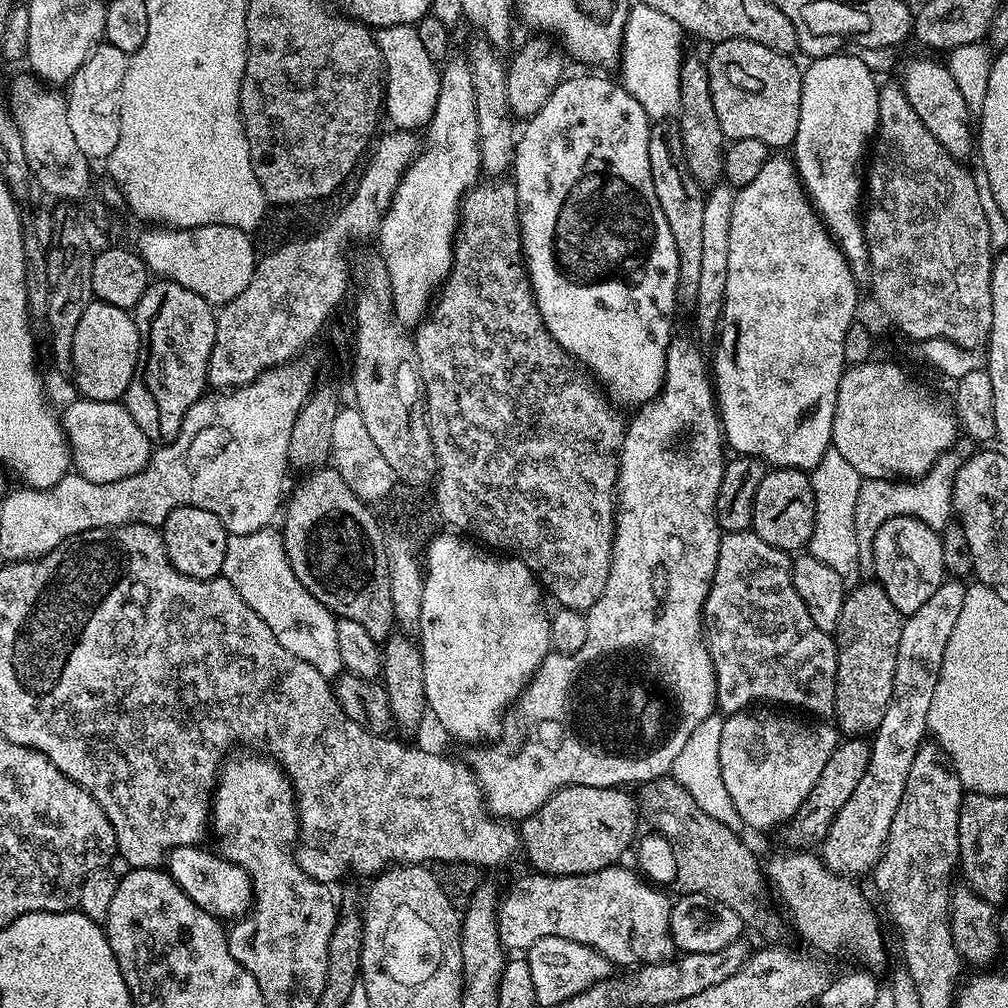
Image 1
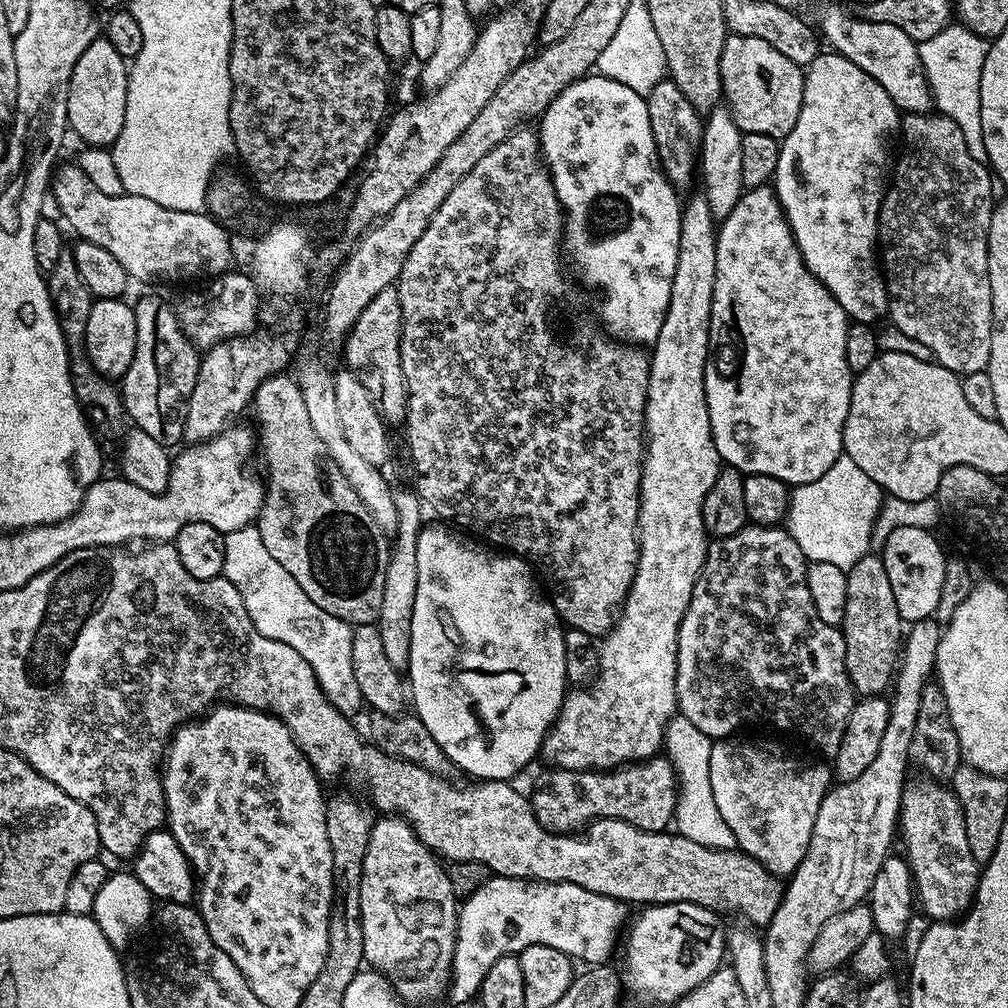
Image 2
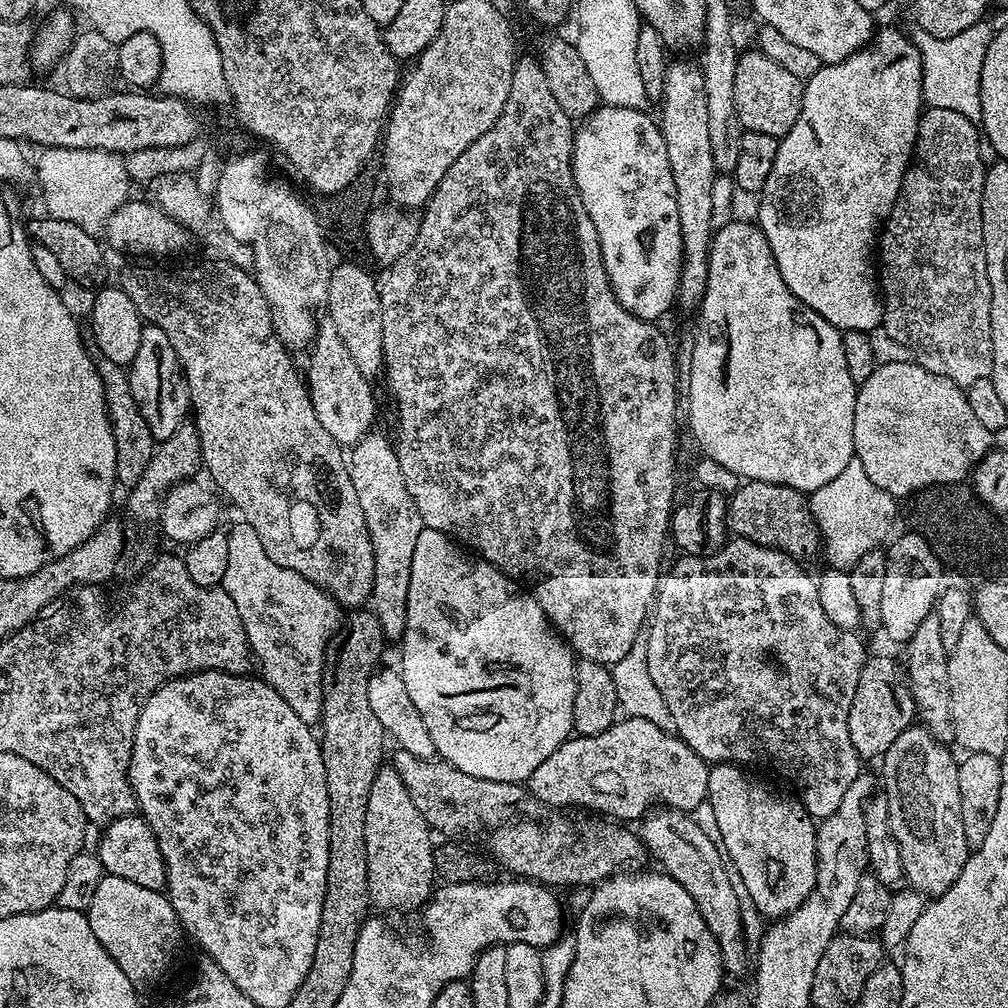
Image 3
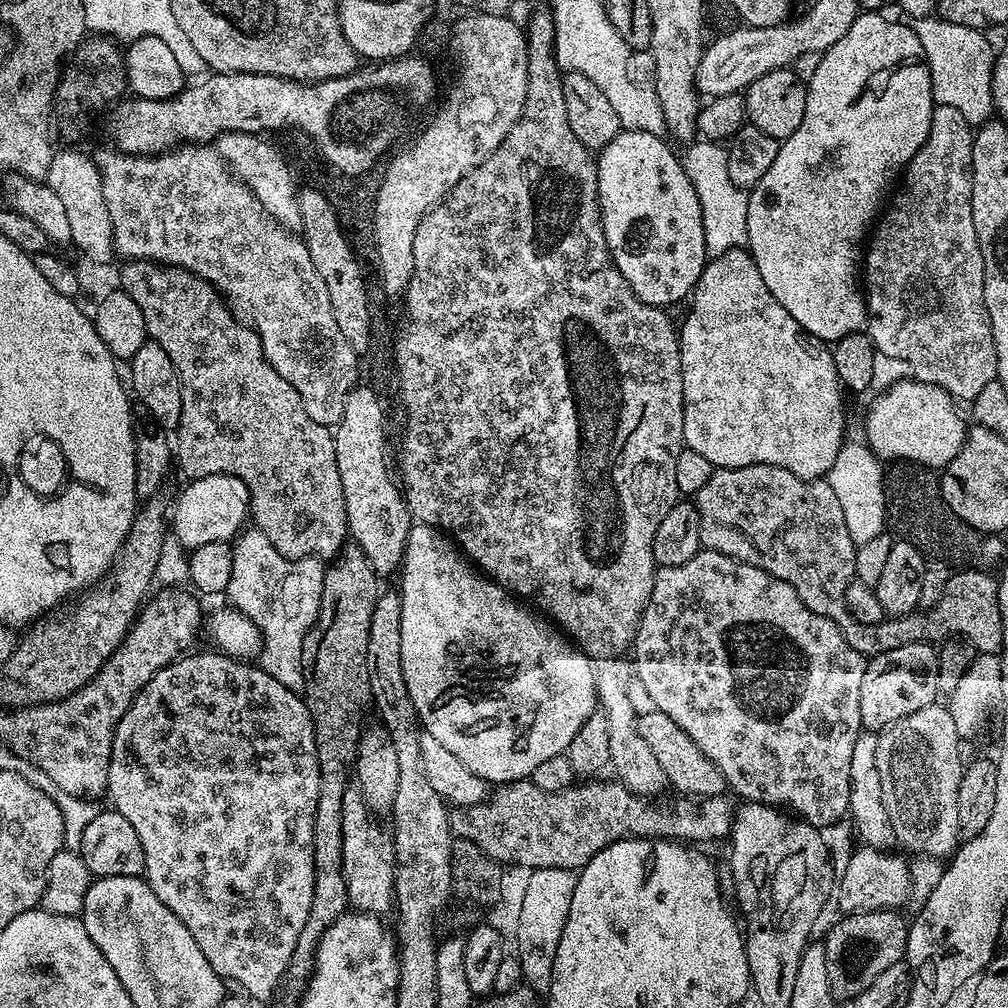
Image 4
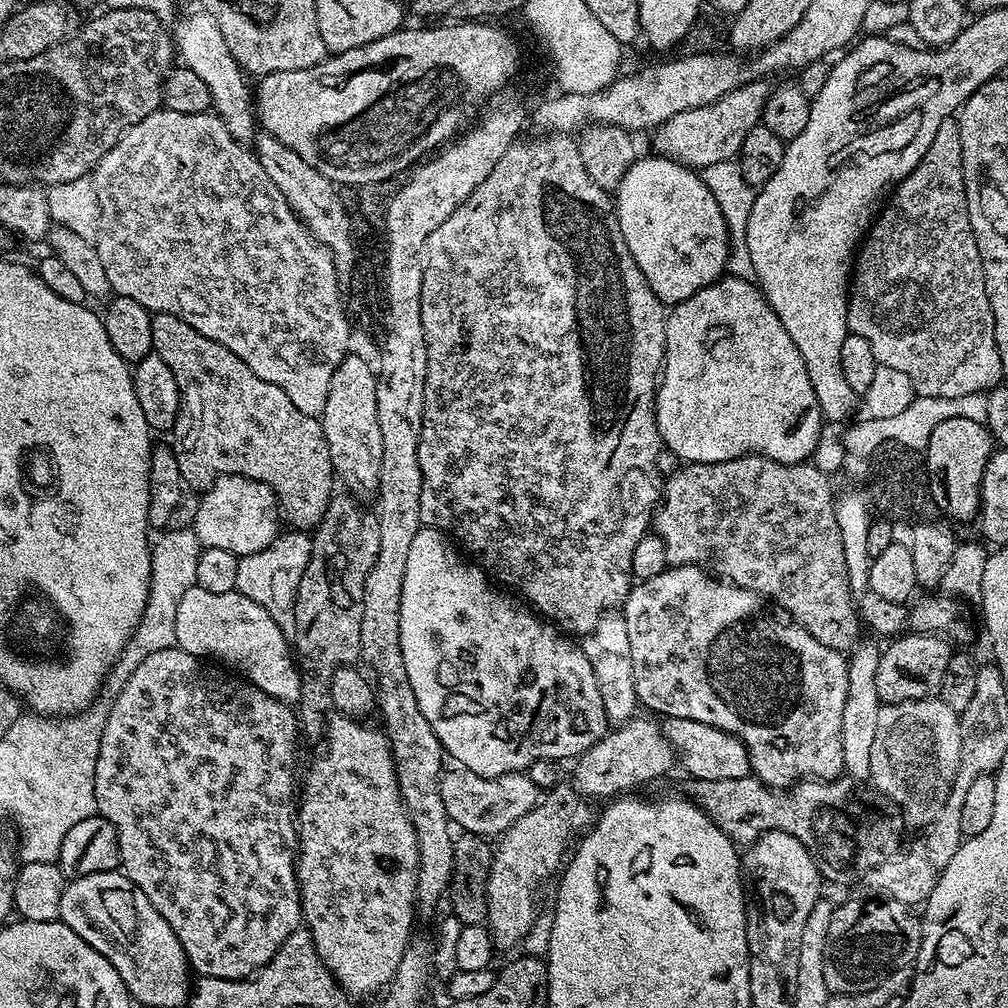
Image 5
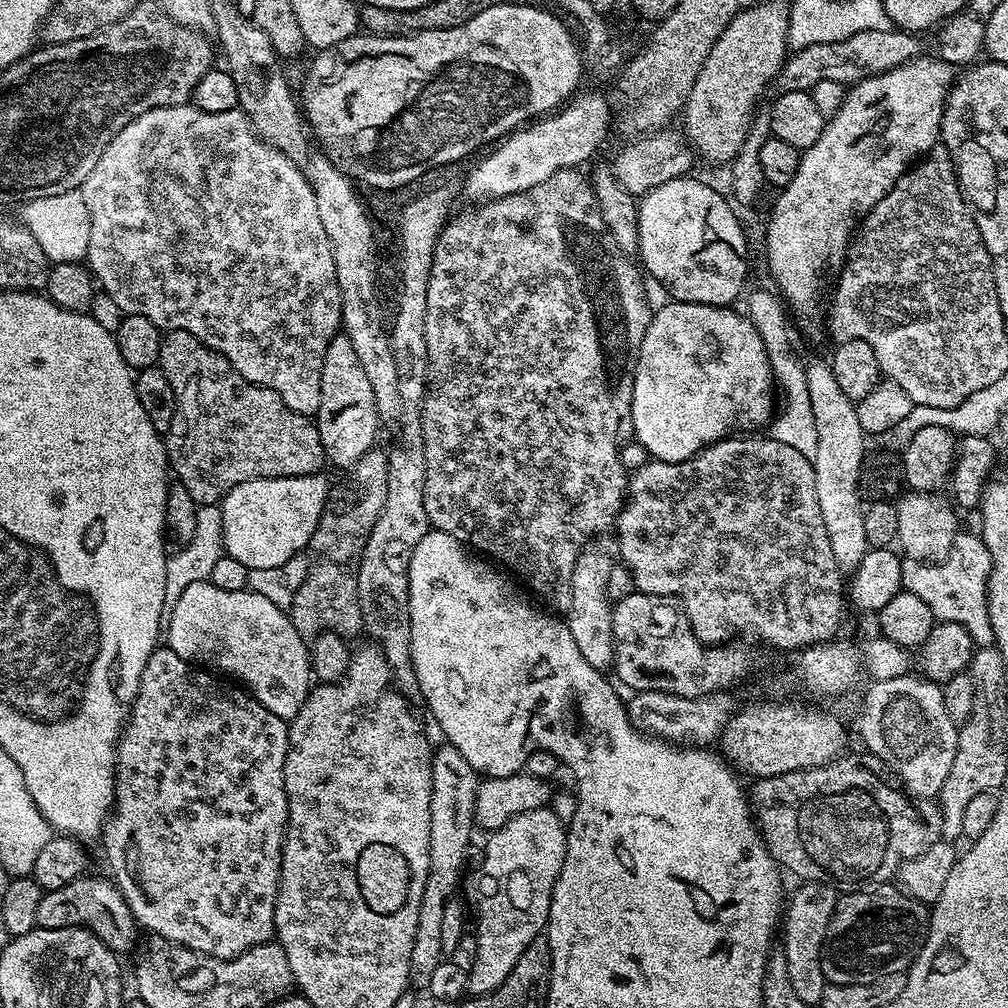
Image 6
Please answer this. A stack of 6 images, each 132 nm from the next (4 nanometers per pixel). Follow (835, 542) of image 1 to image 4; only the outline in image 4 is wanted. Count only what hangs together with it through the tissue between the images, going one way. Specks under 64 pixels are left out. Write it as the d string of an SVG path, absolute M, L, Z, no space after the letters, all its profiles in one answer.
M845 441L826 477L838 497L838 502L841 503L850 538L856 545L876 538L878 534L885 531L887 523L884 492L886 478L882 462L874 455L867 443L858 442Z

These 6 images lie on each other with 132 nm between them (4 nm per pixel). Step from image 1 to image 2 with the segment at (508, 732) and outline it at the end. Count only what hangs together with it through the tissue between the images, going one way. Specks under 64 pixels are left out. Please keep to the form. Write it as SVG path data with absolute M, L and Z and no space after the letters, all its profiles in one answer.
M696 194L689 200L683 201L680 210L680 237L678 238L678 266L674 270L674 282L670 282L670 306L666 310L666 318L662 322L662 330L658 330L656 343L650 348L650 363L648 366L648 397L646 398L646 410L644 411L644 431L646 443L644 446L644 462L640 469L640 509L638 510L638 539L640 541L640 557L636 559L636 573L632 579L632 585L628 596L612 625L612 629L599 641L600 670L596 673L594 683L590 690L584 686L576 686L565 695L560 714L557 716L552 728L546 734L542 749L543 759L549 760L549 765L566 770L615 770L625 764L649 760L657 755L664 747L664 731L666 726L677 715L676 706L676 643L678 642L678 630L682 618L686 614L686 606L690 606L692 591L696 585L696 579L700 577L700 571L704 565L704 559L708 553L710 537L704 529L702 518L702 506L704 496L710 494L710 486L714 486L714 478L718 478L722 467L722 461L718 450L714 446L714 438L710 430L710 410L706 406L706 386L704 385L704 367L708 361L708 331L710 330L710 310L714 298L714 278L716 277L716 233L718 222L710 214L710 206L703 194Z

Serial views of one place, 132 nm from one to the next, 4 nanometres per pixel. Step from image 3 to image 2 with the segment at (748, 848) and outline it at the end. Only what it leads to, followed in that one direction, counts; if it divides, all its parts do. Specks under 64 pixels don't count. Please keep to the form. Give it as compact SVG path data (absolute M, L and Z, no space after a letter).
M740 738L717 739L710 750L710 790L714 790L718 814L734 830L739 851L757 860L773 876L791 877L802 858L806 858L806 846L810 846L810 834L814 834L814 818L818 818L818 806L822 806L822 798L833 783L833 773L829 765L807 764L796 756L783 756L772 748L736 739Z

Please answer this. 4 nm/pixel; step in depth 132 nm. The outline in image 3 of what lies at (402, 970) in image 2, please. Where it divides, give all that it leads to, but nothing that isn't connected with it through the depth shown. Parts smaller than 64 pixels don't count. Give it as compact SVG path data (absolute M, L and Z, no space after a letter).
M380 767L366 802L366 878L368 899L375 907L377 904L396 912L412 912L428 903L438 880L432 836L433 829L418 814L418 806L414 806L414 798L410 798L410 790L406 790L398 770Z

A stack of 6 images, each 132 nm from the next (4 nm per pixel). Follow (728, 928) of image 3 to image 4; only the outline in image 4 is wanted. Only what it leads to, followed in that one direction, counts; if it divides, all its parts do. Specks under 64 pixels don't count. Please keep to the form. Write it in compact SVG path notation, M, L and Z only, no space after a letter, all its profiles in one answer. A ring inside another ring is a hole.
M613 658L611 660L599 661L596 668L596 698L599 711L606 714L606 722L610 730L610 765L616 768L615 779L631 792L643 794L648 798L656 798L663 788L669 787L666 778L666 770L658 763L658 758L654 758L654 750L646 746L646 738L636 725L638 713L630 702L628 693L628 681L633 675L633 667L627 664L627 659ZM657 795L657 796L656 796Z

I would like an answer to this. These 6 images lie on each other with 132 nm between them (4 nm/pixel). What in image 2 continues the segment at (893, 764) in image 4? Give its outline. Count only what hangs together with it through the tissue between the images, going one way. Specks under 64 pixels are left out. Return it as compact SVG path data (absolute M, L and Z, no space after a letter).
M919 774L907 781L900 799L898 832L904 835L903 855L912 868L914 896L932 922L952 922L965 915L976 899L978 862L966 842L964 811L951 787Z

